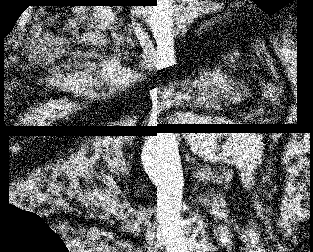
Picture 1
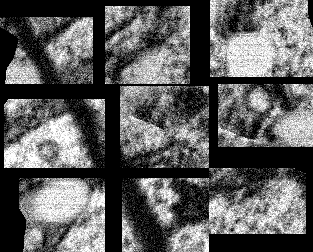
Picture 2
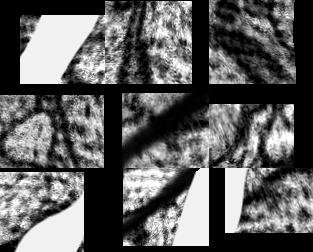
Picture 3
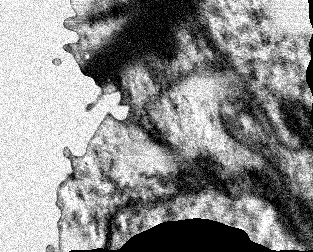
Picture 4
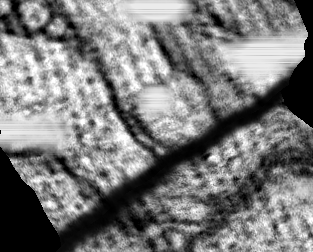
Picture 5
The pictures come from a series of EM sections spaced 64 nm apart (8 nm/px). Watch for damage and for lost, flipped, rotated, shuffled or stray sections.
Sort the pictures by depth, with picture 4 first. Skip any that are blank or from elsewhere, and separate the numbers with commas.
4, 1, 3, 5, 2

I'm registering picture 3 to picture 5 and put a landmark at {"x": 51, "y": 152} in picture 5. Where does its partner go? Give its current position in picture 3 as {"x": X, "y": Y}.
{"x": 54, "y": 205}

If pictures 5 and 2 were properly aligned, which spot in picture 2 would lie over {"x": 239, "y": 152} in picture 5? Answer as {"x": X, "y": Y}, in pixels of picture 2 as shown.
{"x": 183, "y": 66}

